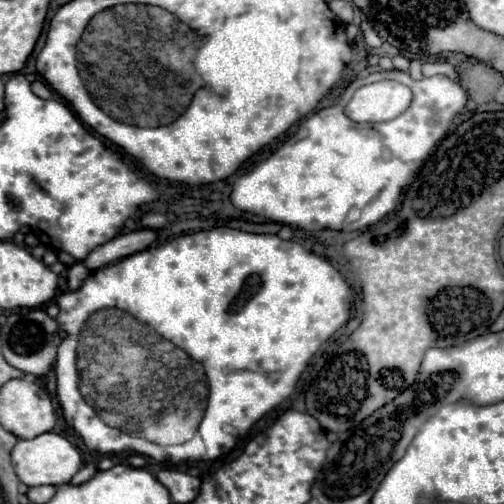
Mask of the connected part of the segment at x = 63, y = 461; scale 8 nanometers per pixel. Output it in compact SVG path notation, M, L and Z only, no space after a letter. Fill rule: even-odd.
M42 433L34 439L18 439L18 443L12 449L12 465L18 479L28 487L38 487L38 485L58 487L74 477L74 473L82 467L82 457L68 439L56 433Z

